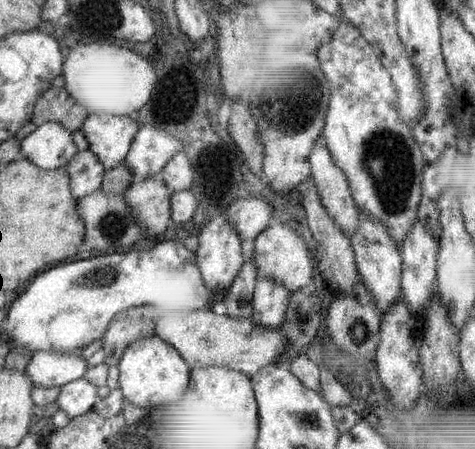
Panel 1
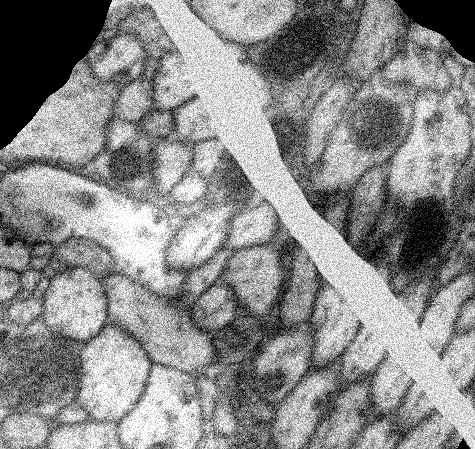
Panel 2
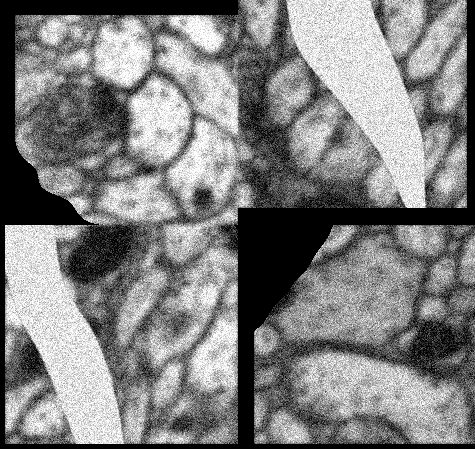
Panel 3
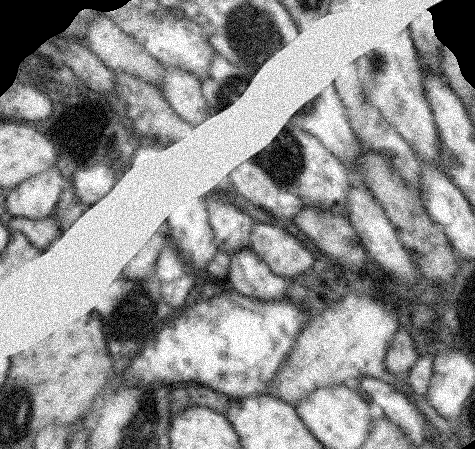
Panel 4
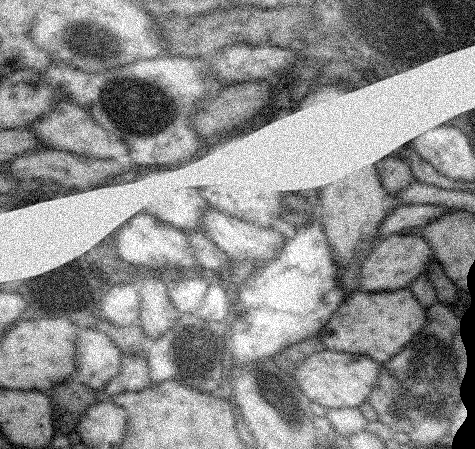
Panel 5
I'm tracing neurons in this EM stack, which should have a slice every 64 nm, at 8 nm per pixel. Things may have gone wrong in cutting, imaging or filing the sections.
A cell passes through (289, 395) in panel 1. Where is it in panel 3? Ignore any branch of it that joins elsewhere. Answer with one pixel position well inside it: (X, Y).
(204, 178)

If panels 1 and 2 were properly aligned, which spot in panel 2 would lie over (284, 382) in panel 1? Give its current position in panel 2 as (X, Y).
(180, 386)

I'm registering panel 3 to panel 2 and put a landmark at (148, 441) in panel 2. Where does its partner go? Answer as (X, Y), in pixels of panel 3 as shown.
(189, 194)

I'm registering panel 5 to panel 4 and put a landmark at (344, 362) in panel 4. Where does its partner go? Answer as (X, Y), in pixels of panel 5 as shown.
(367, 229)

